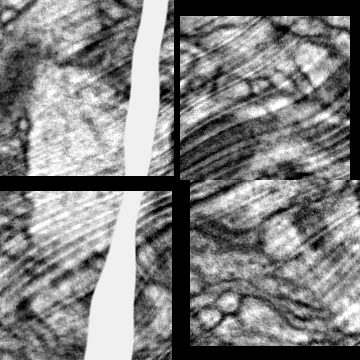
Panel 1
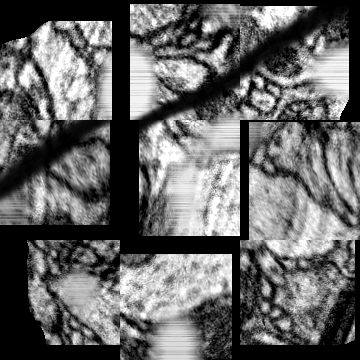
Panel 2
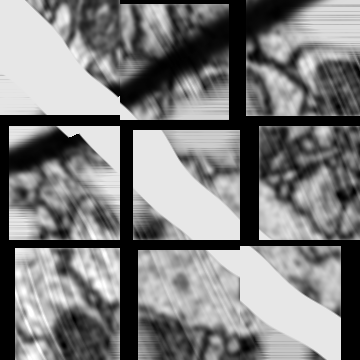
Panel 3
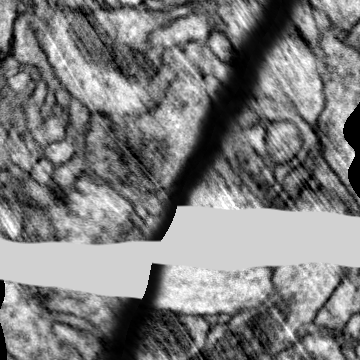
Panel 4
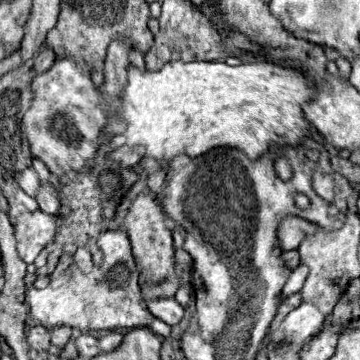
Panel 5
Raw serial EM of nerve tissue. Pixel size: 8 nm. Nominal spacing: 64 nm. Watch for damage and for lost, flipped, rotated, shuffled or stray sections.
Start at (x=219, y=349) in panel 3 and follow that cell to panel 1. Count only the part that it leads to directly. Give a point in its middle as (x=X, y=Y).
(x=12, y=241)

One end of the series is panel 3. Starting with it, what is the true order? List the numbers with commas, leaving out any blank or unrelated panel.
3, 2, 4, 1, 5

